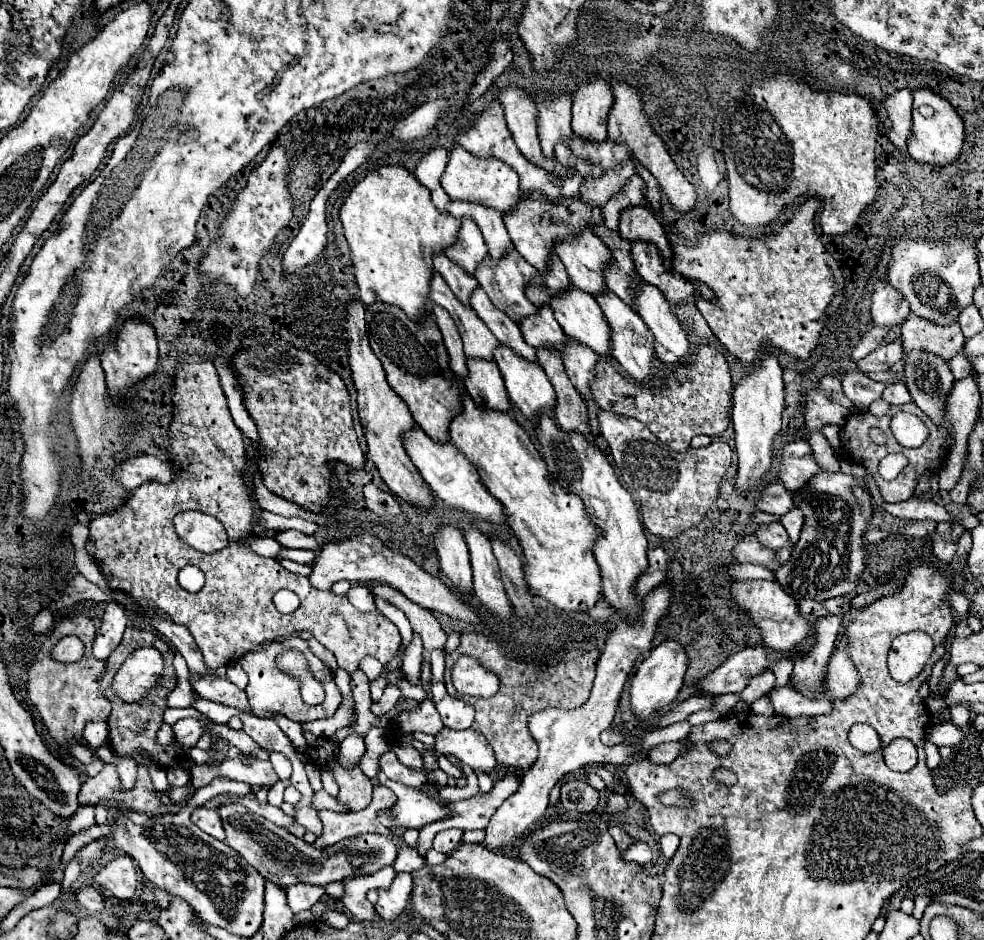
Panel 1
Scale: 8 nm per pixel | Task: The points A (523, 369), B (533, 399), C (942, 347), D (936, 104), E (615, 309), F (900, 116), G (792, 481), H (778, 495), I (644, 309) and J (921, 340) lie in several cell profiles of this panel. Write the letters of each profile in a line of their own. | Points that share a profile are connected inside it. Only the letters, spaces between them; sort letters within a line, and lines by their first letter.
A B
C J
D
E
F
G
H
I

